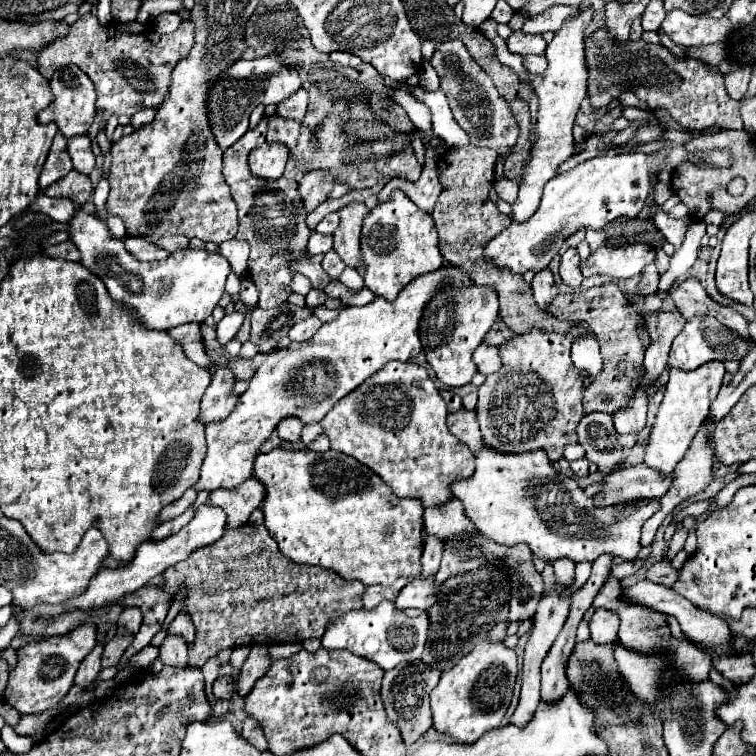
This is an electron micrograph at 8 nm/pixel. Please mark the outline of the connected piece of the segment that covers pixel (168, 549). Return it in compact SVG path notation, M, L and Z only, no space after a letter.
M203 504L197 514L193 516L193 520L181 528L179 532L163 538L163 540L147 540L139 546L139 552L135 554L135 560L131 564L127 564L127 568L107 568L107 570L101 570L97 572L85 592L81 596L75 596L75 598L69 598L65 602L65 610L67 612L75 612L75 610L81 610L81 612L91 612L91 610L97 610L97 608L105 608L105 606L113 606L117 604L123 596L131 594L131 592L137 592L141 586L145 586L151 578L155 578L157 574L163 574L169 566L177 564L177 562L183 562L189 558L191 552L203 548L203 546L209 546L213 542L217 542L223 532L227 530L227 516L225 512L219 508L219 506L209 506L209 504Z

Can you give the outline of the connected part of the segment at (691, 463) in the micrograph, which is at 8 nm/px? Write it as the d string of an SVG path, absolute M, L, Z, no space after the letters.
M707 416L705 422L699 426L699 432L697 432L697 436L693 438L693 442L691 442L687 454L683 456L683 460L681 460L681 462L675 466L675 470L673 470L673 482L671 482L667 494L659 500L661 508L659 508L659 510L657 510L645 524L643 524L643 530L641 530L641 546L649 546L649 544L653 542L653 536L655 536L659 524L665 520L667 514L671 514L671 510L673 510L679 502L683 502L685 498L691 498L691 496L703 492L703 490L707 488L707 484L711 482L711 478L713 478L713 476L711 476L711 466L713 466L711 432L713 432L713 428L715 428L715 422L713 422L711 416Z

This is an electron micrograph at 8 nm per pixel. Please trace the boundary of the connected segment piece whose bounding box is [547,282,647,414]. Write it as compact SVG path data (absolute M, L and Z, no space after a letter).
M613 282L595 286L583 292L575 292L575 294L557 294L553 302L547 306L547 312L559 320L587 324L595 332L595 338L601 346L603 370L583 392L583 408L587 412L597 410L597 412L615 414L635 396L639 384L643 382L645 344L641 338L641 326L647 330L647 324L643 322L645 318L641 312L631 312L629 308L631 304L627 296Z

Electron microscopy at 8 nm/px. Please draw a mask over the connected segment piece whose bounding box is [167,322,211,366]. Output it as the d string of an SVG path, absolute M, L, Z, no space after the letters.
M189 322L189 324L181 324L181 326L175 326L175 328L169 328L167 334L171 338L175 338L175 342L181 344L185 356L199 364L199 366L209 366L211 360L205 356L203 352L203 342L201 342L201 332L199 332L199 324L195 322Z

